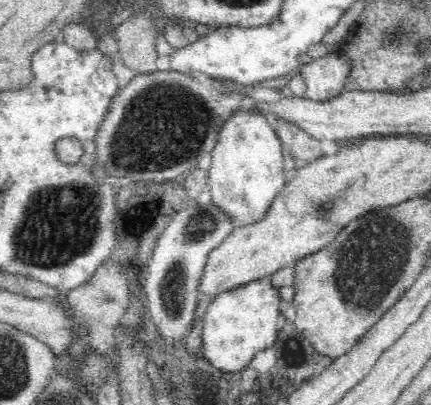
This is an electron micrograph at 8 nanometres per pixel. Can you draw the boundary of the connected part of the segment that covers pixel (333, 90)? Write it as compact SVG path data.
M331 53L310 64L301 66L298 74L305 80L308 100L328 100L344 92L344 84L350 76L349 59Z

